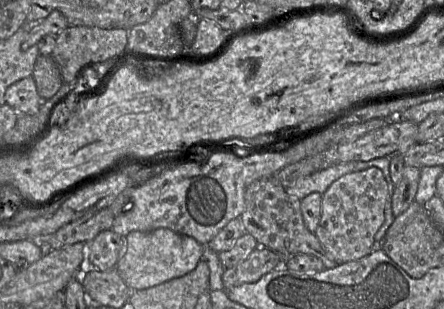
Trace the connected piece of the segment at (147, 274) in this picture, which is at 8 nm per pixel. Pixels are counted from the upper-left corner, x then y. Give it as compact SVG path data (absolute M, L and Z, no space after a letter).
M168 228L132 231L124 237L124 251L115 270L131 290L151 288L194 270L202 258L203 247L194 238Z

